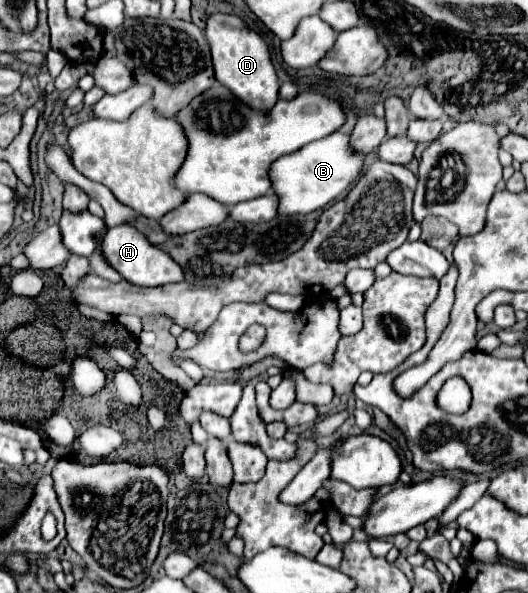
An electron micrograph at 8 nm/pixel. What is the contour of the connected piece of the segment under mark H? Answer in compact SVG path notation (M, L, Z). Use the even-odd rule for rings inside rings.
M116 226L116 228L108 228L104 242L100 246L102 258L130 284L134 286L162 286L162 284L170 284L170 282L180 282L182 280L182 270L178 268L178 264L174 264L174 260L158 250L156 246L152 246L146 236L142 236L136 228L132 226Z

